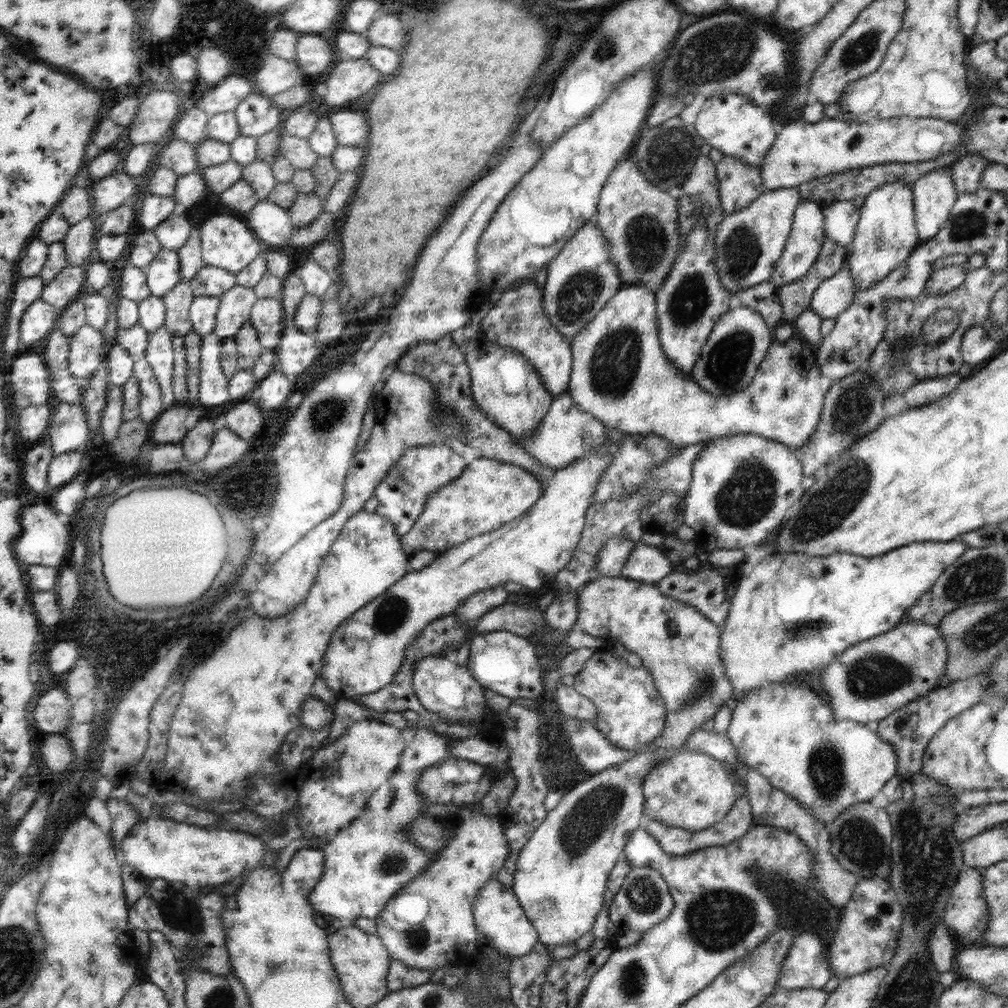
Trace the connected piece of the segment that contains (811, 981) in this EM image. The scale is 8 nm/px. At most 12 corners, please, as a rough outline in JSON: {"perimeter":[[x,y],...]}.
{"perimeter":[[815,933],[800,934],[777,988],[823,989],[834,976]]}

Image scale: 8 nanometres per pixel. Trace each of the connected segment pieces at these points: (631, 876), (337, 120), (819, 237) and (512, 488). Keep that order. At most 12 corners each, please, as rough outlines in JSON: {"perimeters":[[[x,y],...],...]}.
{"perimeters":[[[633,867],[609,917],[620,933],[646,932],[674,908],[667,882]],[[342,110],[326,119],[339,145],[366,149],[365,112]],[[802,201],[770,278],[798,280],[818,258],[823,208]],[[480,457],[399,536],[410,558],[492,532],[541,497],[527,470]]]}

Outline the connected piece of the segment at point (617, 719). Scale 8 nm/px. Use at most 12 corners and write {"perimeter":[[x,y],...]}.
{"perimeter":[[595,649],[573,688],[621,749],[661,737],[665,706],[643,667]]}

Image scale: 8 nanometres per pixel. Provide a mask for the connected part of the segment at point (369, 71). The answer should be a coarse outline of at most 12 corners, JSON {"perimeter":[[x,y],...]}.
{"perimeter":[[367,58],[335,60],[322,79],[328,106],[356,100],[380,82]]}

